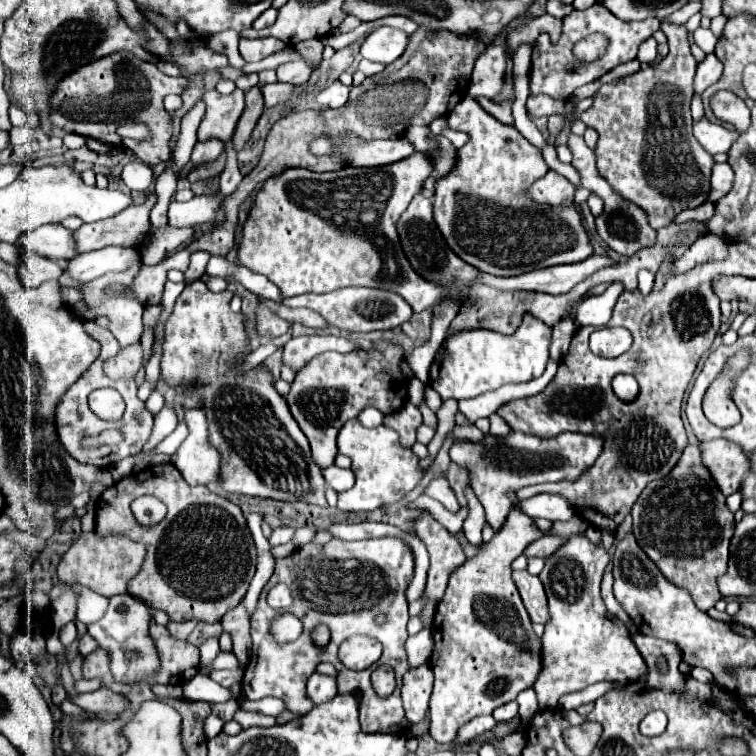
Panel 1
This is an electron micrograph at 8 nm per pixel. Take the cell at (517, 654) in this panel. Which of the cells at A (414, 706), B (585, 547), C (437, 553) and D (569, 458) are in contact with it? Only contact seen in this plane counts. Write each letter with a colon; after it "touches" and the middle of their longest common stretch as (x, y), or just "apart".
A: touches (432, 688)
B: touches (541, 662)
C: touches (445, 590)
D: touches (505, 520)

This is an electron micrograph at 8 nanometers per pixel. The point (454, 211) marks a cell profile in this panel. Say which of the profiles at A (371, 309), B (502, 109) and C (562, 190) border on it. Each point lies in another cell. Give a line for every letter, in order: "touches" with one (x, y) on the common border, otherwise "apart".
A: apart
B: touches (491, 114)
C: touches (544, 202)

